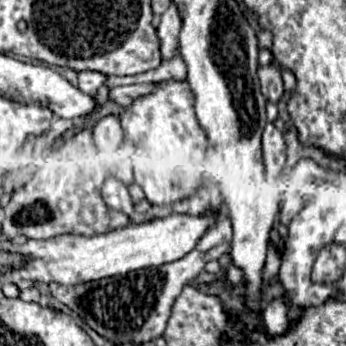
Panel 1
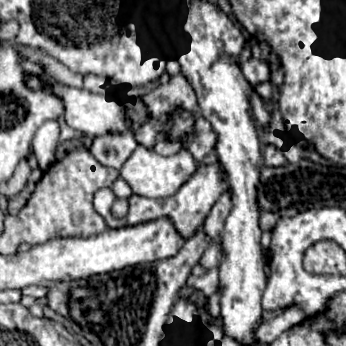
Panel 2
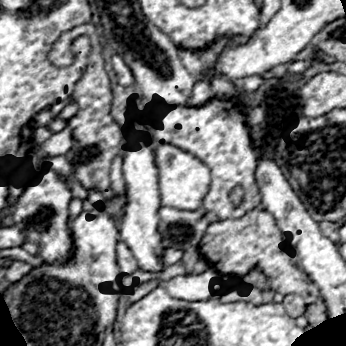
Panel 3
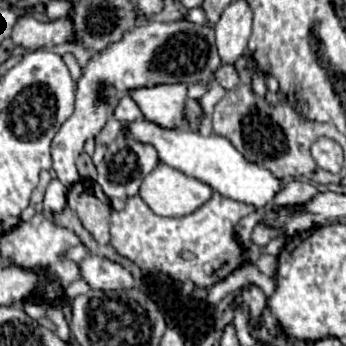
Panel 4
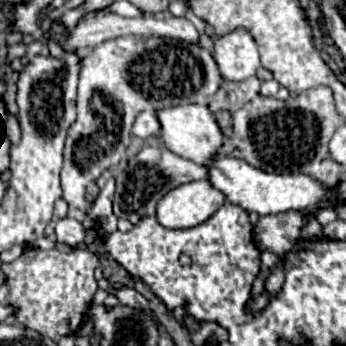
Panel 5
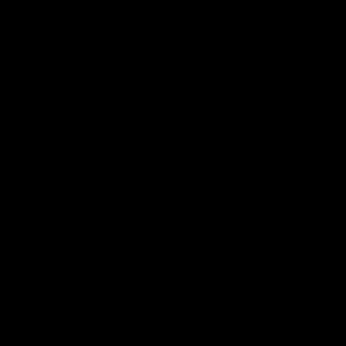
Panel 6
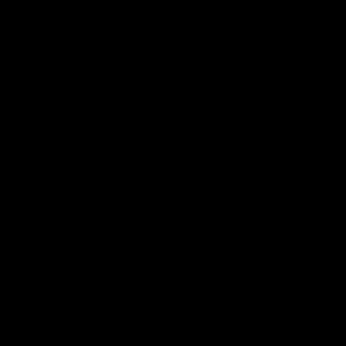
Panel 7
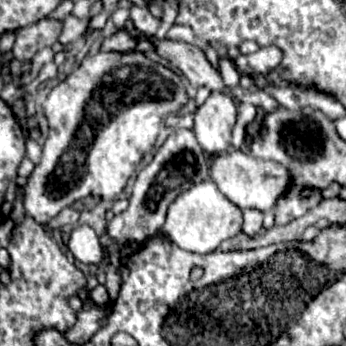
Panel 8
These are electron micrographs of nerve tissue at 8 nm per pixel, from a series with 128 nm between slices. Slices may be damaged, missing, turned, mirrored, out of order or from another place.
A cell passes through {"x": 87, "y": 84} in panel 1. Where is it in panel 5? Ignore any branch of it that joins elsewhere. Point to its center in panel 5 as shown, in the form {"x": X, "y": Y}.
{"x": 147, "y": 126}

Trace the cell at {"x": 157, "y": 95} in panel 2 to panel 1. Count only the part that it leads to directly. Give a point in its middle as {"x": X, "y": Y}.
{"x": 125, "y": 95}

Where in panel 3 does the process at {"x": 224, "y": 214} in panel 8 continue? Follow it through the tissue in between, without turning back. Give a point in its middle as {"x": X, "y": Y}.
{"x": 184, "y": 180}

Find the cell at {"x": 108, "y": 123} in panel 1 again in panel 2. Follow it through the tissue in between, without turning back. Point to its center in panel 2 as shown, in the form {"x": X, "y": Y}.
{"x": 112, "y": 149}

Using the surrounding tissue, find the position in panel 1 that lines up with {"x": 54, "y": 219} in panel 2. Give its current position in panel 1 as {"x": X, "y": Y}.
{"x": 62, "y": 213}

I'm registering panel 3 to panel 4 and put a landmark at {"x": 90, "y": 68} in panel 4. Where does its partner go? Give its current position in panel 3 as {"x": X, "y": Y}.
{"x": 108, "y": 300}

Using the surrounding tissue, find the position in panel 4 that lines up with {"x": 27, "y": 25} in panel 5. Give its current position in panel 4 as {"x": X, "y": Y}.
{"x": 35, "y": 14}

